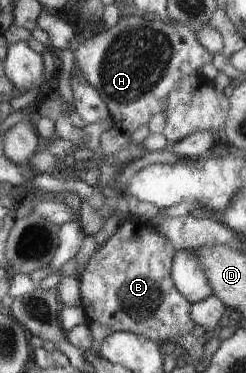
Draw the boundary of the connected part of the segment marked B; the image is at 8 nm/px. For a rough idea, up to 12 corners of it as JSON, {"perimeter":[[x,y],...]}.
{"perimeter":[[121,219],[81,268],[90,349],[113,332],[191,332],[175,252]]}

